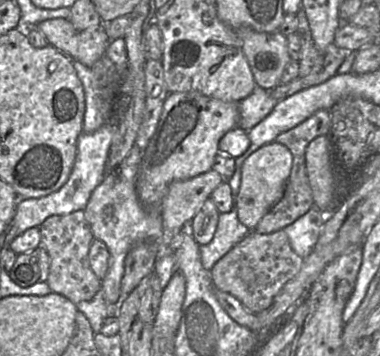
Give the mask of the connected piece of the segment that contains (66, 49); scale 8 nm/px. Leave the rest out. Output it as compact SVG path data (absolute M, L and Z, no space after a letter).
M48 19L31 28L37 28L50 45L73 59L76 52L77 30L68 19Z

